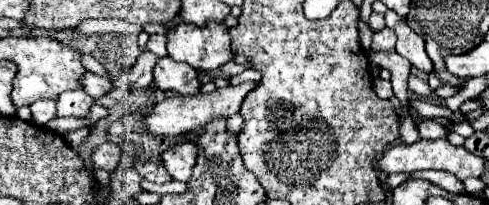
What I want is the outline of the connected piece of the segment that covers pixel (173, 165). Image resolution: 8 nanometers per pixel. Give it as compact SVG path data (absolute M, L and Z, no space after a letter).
M182 141L168 147L162 153L162 163L176 181L188 181L188 175L192 175L192 167L196 163L196 143Z

